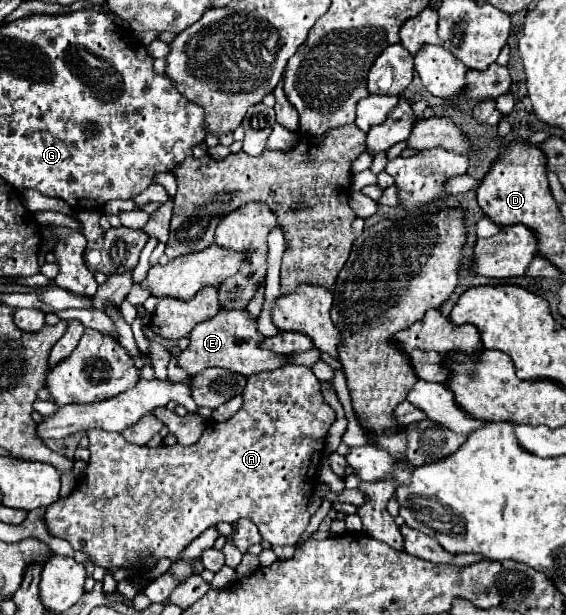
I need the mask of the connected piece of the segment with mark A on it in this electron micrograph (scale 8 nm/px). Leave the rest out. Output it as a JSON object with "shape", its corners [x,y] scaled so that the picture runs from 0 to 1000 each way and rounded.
{"shape":[[[504,593],[493,603],[461,603],[454,610],[436,613],[436,636],[429,636],[429,662],[398,688],[380,688],[369,685],[355,714],[341,724],[284,724],[277,730],[270,727],[246,727],[246,724],[231,724],[217,714],[214,704],[193,704],[193,701],[154,701],[157,711],[157,733],[161,733],[161,746],[157,756],[150,763],[147,779],[140,782],[140,789],[118,805],[108,808],[104,815],[97,815],[94,821],[87,821],[76,834],[76,850],[87,863],[87,870],[115,876],[125,883],[125,889],[133,896],[147,896],[154,906],[161,906],[161,912],[182,925],[200,925],[200,922],[214,922],[214,925],[235,925],[239,928],[239,941],[253,938],[260,928],[253,925],[249,912],[260,902],[270,902],[274,912],[281,912],[284,906],[295,906],[302,912],[313,912],[320,906],[320,899],[327,896],[327,889],[348,876],[362,860],[383,854],[383,850],[419,850],[422,844],[436,841],[443,844],[468,880],[475,880],[479,886],[521,886],[532,873],[532,867],[539,863],[539,857],[546,854],[546,834],[542,834],[542,818],[549,811],[553,792],[560,789],[560,763],[564,763],[564,750],[567,750],[567,737],[574,730],[574,711],[581,704],[581,694],[592,685],[592,668],[571,652],[571,639],[567,639],[567,626],[560,620],[560,613],[553,610],[553,603],[546,603],[542,597],[518,597],[518,593]]]}

